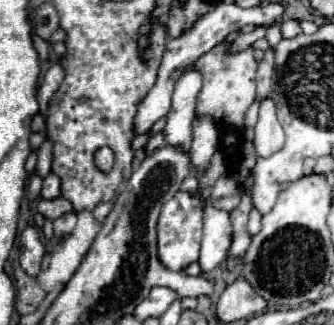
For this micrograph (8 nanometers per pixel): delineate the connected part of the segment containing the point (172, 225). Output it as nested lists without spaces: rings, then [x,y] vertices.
[[[178,191],[170,201],[164,203],[158,219],[158,257],[164,267],[170,271],[182,271],[190,263],[196,263],[200,257],[200,239],[202,239],[202,201],[196,193]]]

